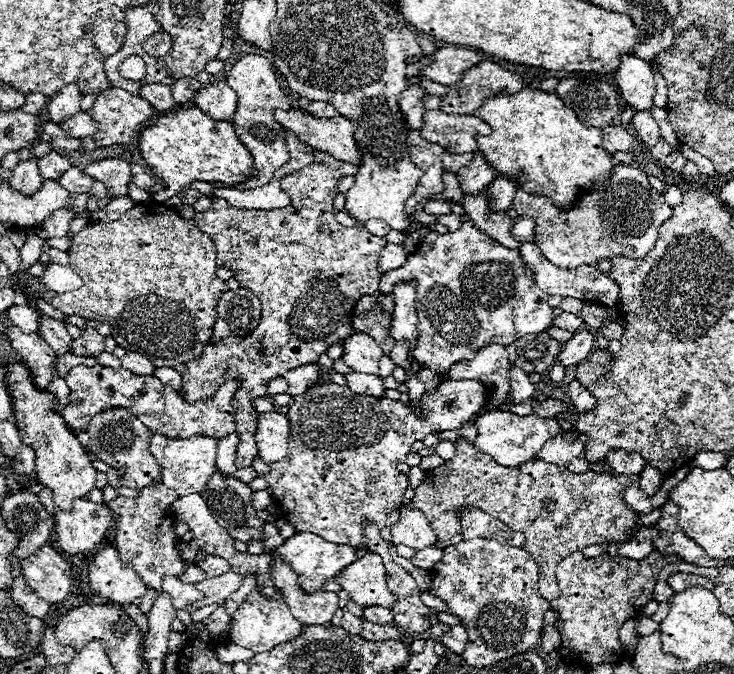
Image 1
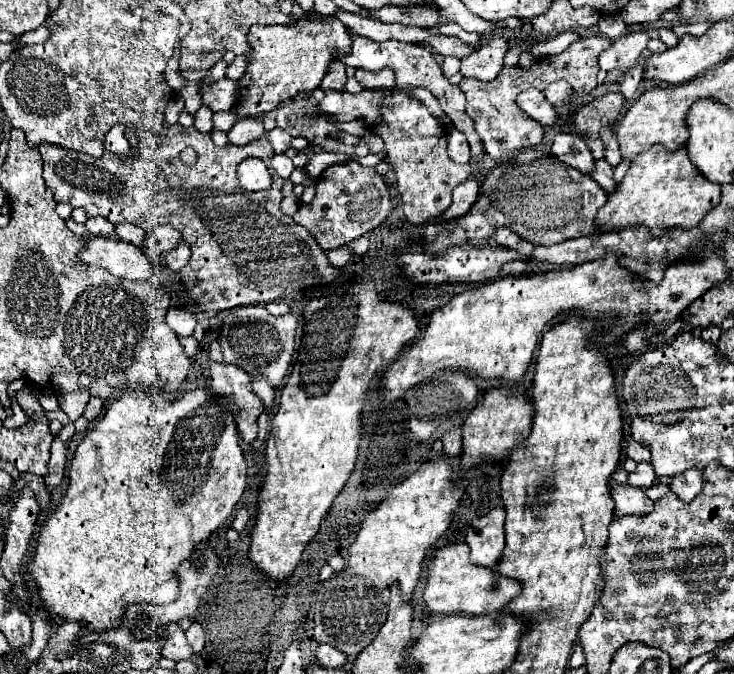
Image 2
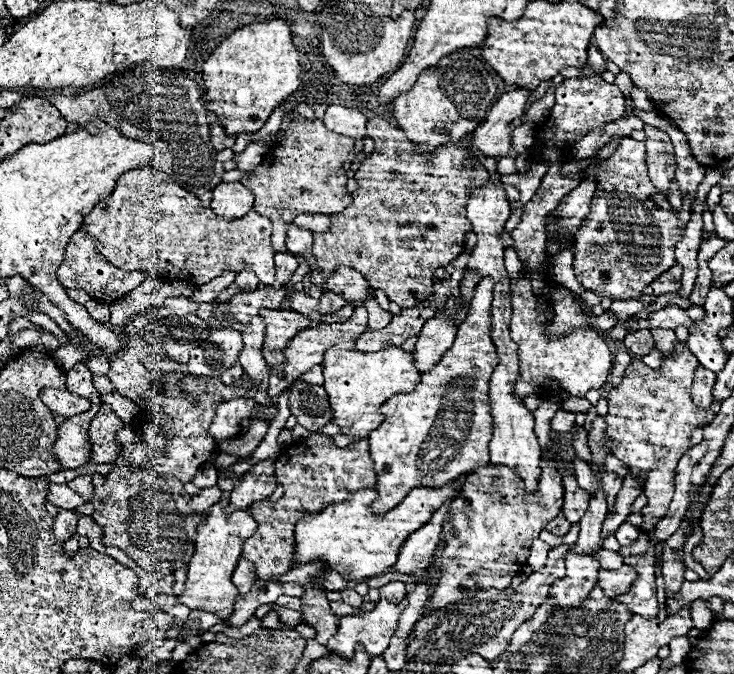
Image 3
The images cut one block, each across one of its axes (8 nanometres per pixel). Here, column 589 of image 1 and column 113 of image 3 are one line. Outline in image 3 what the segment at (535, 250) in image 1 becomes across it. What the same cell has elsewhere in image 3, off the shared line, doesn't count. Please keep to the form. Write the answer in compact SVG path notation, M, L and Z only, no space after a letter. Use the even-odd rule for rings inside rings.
M78 230L71 237L66 247L64 256L64 264L58 268L58 282L64 288L76 288L76 290L86 290L92 298L96 298L98 302L106 302L112 304L118 298L122 298L124 294L132 292L144 278L148 276L148 272L142 270L134 270L134 272L122 272L120 268L112 266L102 254L100 254L100 244L88 236L86 232Z

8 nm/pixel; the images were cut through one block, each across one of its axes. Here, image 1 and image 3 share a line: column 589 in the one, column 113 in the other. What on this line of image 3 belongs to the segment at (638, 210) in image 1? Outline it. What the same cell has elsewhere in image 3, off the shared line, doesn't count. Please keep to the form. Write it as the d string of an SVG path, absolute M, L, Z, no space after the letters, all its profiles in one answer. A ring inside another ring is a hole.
M154 166L128 170L116 182L114 192L94 206L94 210L84 218L82 230L100 242L100 254L122 270L146 270L156 272L162 278L176 278L190 282L192 286L208 284L210 280L222 276L224 270L242 272L252 270L262 284L274 282L274 248L270 246L272 224L258 212L250 210L244 218L224 220L216 216L210 208L204 208L200 200L180 188L170 176L162 174Z

